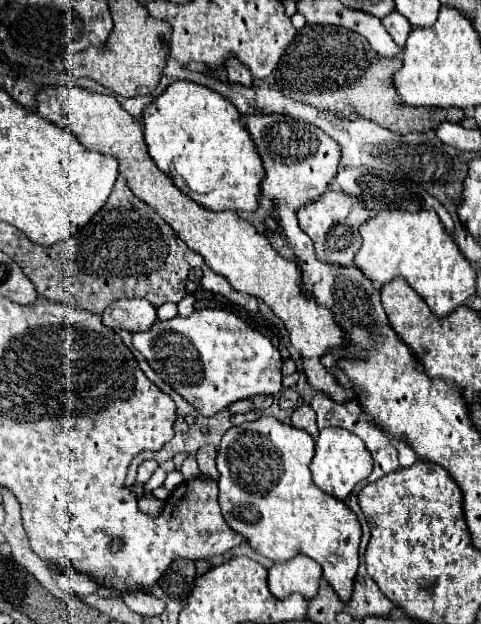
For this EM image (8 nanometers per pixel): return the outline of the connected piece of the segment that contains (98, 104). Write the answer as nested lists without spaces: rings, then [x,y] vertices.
[[[45,86],[41,92],[37,92],[37,114],[61,128],[71,130],[89,150],[119,158],[119,174],[127,180],[137,198],[149,204],[191,250],[197,250],[213,272],[225,276],[235,290],[261,298],[283,320],[291,334],[291,344],[303,356],[303,368],[309,384],[327,392],[337,402],[353,400],[353,392],[337,384],[337,380],[319,362],[327,350],[343,344],[343,332],[331,318],[333,314],[327,308],[317,306],[313,298],[303,292],[301,270],[297,264],[281,258],[271,248],[267,236],[259,234],[255,226],[239,218],[237,212],[207,210],[195,200],[187,198],[171,182],[171,178],[155,166],[143,140],[141,122],[131,118],[115,96],[97,94],[79,86]]]

